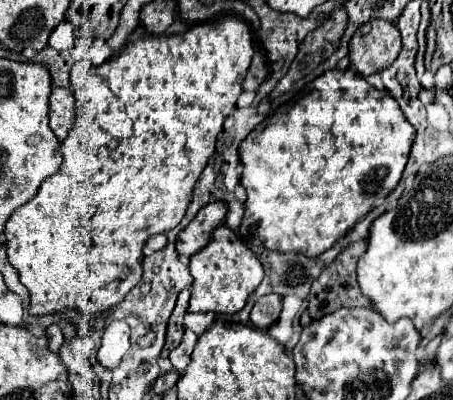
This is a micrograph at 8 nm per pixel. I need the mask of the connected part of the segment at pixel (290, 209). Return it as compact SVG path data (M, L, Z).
M355 69L325 71L311 83L311 91L301 97L275 123L269 123L251 145L239 147L243 163L241 185L247 191L241 239L249 245L265 245L275 251L297 251L317 257L341 235L359 223L373 207L373 197L387 197L401 179L415 129L403 117L395 97L377 91Z

